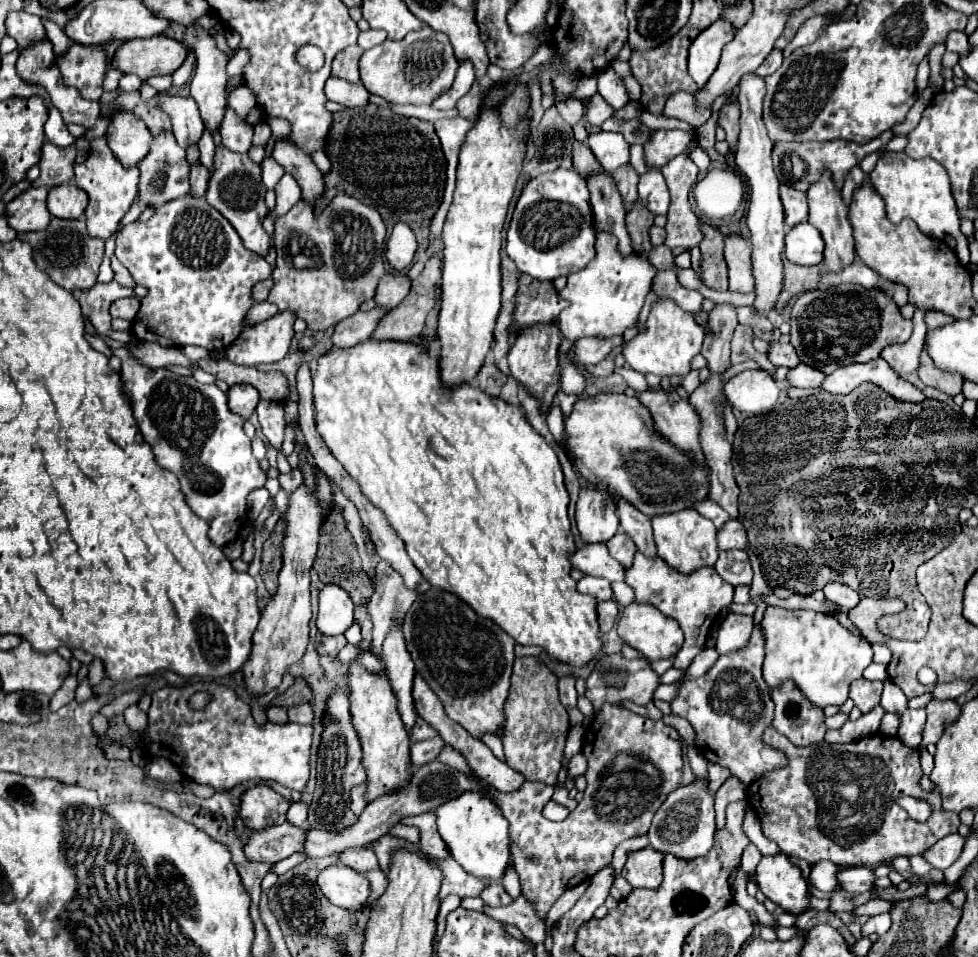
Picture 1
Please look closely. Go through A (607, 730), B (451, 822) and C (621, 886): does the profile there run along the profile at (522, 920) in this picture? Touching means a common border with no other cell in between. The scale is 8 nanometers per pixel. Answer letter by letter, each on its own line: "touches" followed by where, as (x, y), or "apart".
A: touches (534, 905)
B: apart
C: apart

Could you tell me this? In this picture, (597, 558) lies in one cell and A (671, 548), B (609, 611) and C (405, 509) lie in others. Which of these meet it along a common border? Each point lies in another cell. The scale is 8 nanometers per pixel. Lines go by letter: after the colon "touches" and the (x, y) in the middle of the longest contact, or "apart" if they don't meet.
A: apart
B: apart
C: touches (571, 556)

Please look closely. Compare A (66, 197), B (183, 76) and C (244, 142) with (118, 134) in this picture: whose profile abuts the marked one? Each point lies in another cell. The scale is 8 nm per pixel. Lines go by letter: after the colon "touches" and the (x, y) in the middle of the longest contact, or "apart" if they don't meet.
A: apart
B: apart
C: apart

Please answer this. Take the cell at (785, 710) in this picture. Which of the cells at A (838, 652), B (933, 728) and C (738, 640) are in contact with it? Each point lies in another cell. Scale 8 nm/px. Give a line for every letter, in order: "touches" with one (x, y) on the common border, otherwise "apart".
A: touches (800, 692)
B: touches (791, 741)
C: apart

